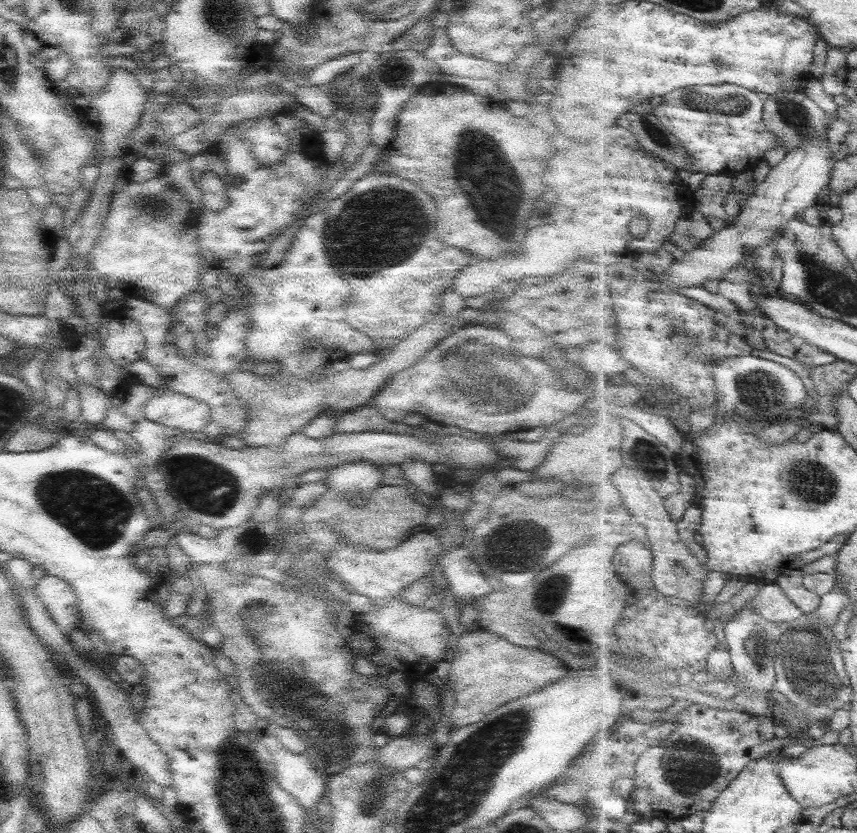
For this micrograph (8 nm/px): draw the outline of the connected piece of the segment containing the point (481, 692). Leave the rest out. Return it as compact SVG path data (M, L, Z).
M484 628L464 632L453 645L449 656L450 675L445 680L456 695L456 705L451 712L452 730L482 721L499 706L542 690L560 681L569 671L553 654L546 654L539 647L512 644L496 632Z

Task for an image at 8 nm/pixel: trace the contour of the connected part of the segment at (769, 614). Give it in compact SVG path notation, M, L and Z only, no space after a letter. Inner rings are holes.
M777 582L761 583L761 589L746 605L748 603L753 604L762 618L778 624L797 621L803 615L801 608Z

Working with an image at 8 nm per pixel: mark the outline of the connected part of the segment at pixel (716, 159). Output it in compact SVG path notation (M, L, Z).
M690 85L665 96L662 106L655 110L666 125L690 152L689 170L707 175L732 175L754 170L766 152L783 146L781 140L768 130L764 120L766 101L760 94L740 85Z

